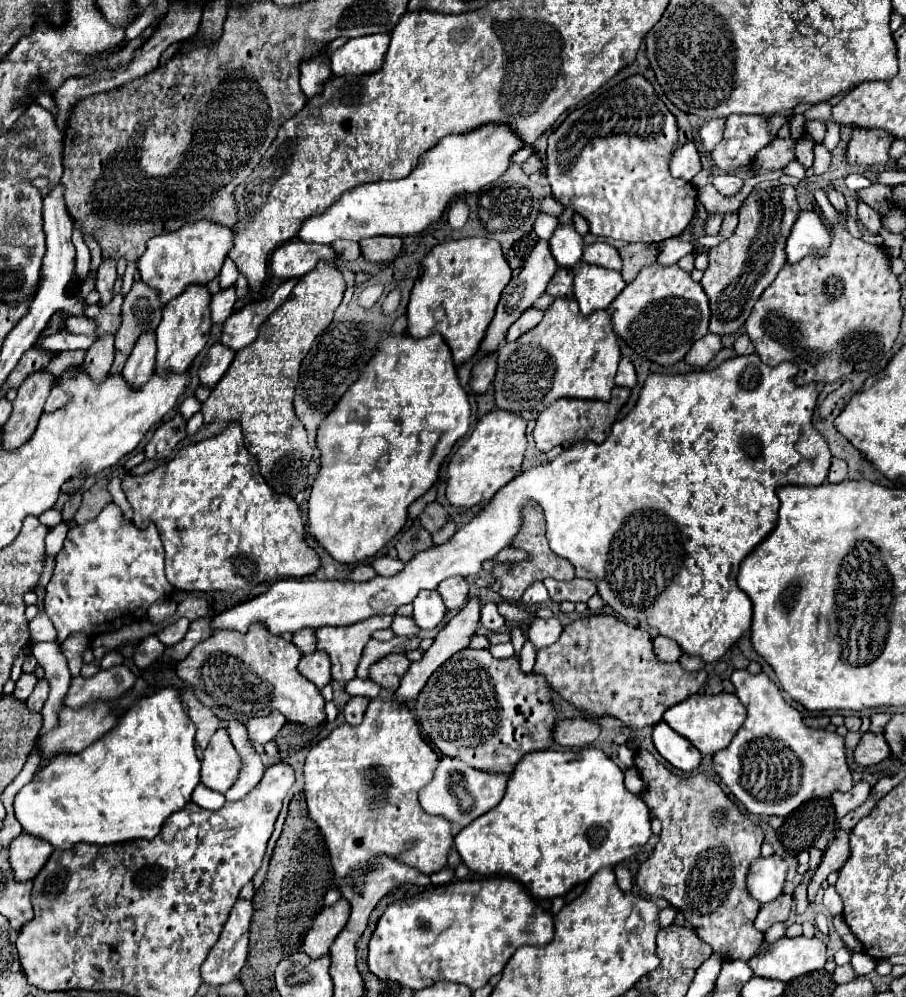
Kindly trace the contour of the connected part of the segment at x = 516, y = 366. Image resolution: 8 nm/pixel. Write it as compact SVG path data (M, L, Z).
M554 299L544 311L540 325L514 343L500 347L498 371L494 377L498 409L512 413L542 413L562 397L608 401L620 361L618 337L610 321L608 311L596 311L584 317L574 299Z

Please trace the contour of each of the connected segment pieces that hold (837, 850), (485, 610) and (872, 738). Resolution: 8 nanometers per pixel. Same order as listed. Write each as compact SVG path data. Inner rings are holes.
M838 829L832 845L826 849L822 863L820 863L820 867L816 869L816 873L814 873L812 881L810 881L810 887L808 887L808 899L810 899L810 901L814 901L816 891L820 889L822 881L826 881L826 877L828 877L832 871L838 871L838 869L848 861L848 857L850 857L848 831Z
M486 603L482 607L482 617L480 617L480 623L488 629L488 631L500 631L504 627L504 617L498 613L496 609L496 603Z
M864 733L862 741L858 743L858 747L854 751L854 761L860 767L870 767L870 765L878 765L886 757L890 757L890 747L888 747L884 735Z

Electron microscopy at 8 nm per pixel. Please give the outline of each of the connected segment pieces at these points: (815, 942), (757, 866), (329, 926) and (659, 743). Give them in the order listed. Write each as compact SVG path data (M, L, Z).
M782 937L756 953L748 965L756 977L792 981L810 971L824 969L826 945L818 937Z
M778 855L758 859L750 867L750 875L748 875L748 881L746 881L750 895L756 901L760 901L762 905L772 903L784 891L786 871L788 871L788 865Z
M338 899L334 905L324 907L312 927L308 929L306 937L304 937L304 953L310 959L318 959L320 955L328 955L330 953L330 945L334 943L336 935L344 929L346 921L350 917L350 903L346 899Z
M664 721L654 725L652 731L652 743L658 749L658 753L676 769L690 773L700 765L700 751L696 751L696 747L692 747L692 743L688 743L684 737L680 737L676 731L672 731Z

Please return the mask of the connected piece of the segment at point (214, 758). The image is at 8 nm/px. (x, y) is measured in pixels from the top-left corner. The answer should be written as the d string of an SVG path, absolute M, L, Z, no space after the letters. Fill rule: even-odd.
M218 729L204 751L202 783L218 793L226 793L236 783L240 769L242 759L238 751L228 739L228 733L224 729Z

